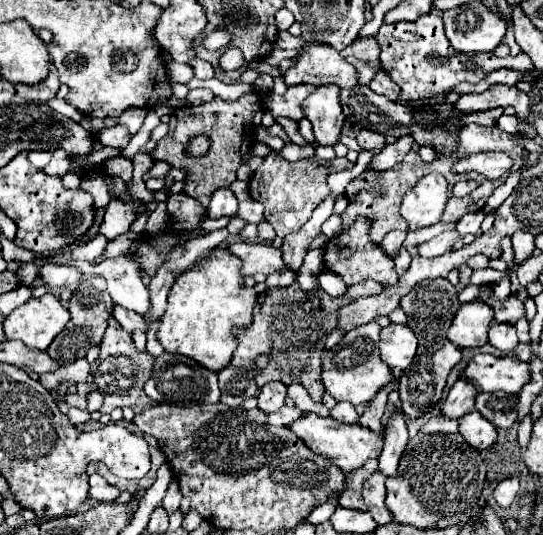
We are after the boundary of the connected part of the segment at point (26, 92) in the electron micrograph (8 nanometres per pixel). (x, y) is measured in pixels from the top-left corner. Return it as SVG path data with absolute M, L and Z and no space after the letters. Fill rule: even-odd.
M52 70L48 74L48 78L40 80L38 84L16 84L16 94L26 98L26 100L40 100L40 102L48 102L50 98L56 96L60 82L58 82L58 72Z

